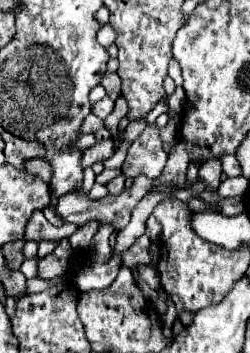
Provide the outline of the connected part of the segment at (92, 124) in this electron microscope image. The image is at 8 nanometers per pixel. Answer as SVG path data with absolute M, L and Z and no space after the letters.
M89 114L89 116L85 118L85 124L81 126L81 134L93 134L93 132L99 130L99 128L103 128L103 120L97 118L97 116L93 116L93 114Z

